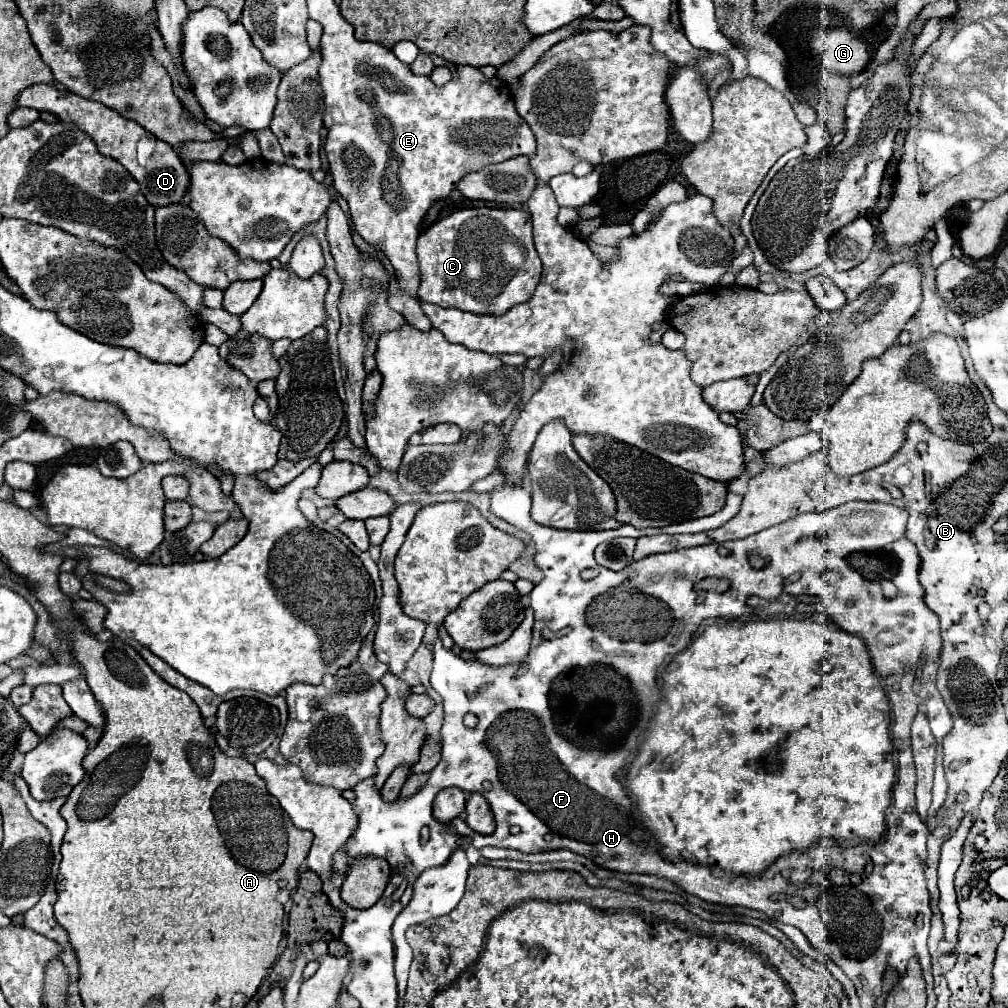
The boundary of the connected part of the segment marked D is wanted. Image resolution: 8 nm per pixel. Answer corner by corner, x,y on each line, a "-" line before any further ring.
34,84
24,88
16,96
18,106
34,108
38,112
48,110
54,112
62,122
72,122
76,124
82,132
86,132
98,146
98,150
106,156
116,158
140,184
142,194
146,200
154,206
168,206
168,204
178,204
184,200
184,194
188,190
188,172
182,162
182,158
174,152
174,148
158,138
154,138
150,132
146,132
142,126
138,126
132,120
122,118
108,106
100,102
86,100
76,94
62,94
50,84

